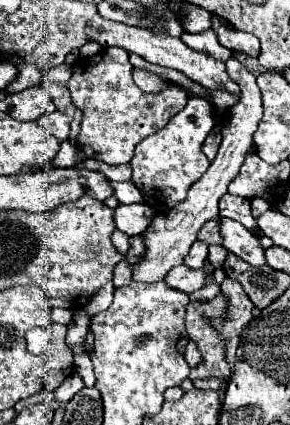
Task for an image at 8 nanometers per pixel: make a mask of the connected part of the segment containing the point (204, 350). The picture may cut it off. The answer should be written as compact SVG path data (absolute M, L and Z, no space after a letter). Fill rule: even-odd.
M217 294L209 302L189 302L187 306L187 334L191 336L191 340L195 340L203 358L199 366L191 368L191 380L207 376L227 378L231 374L231 368L225 362L223 338L209 324L211 318L225 314L225 306L227 304L223 294Z

